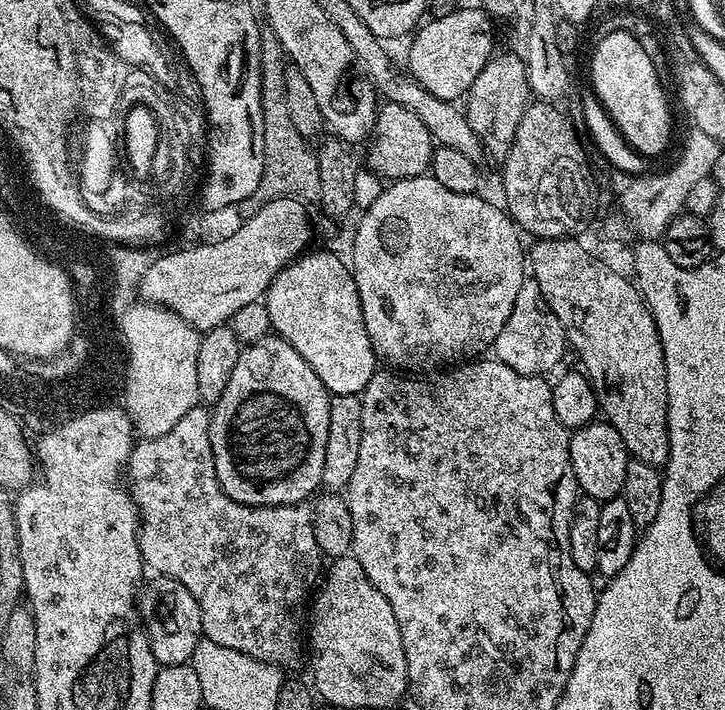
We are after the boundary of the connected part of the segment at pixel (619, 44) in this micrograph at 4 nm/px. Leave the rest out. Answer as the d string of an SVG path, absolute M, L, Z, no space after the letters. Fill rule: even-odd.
M608 32L592 52L592 83L590 88L600 99L618 131L645 157L656 156L672 136L672 116L668 113L666 89L661 83L650 54L639 39L628 32Z

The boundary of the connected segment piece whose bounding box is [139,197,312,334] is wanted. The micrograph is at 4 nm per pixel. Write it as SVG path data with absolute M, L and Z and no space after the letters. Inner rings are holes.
M275 197L253 211L241 228L222 242L181 246L177 252L157 255L142 272L139 295L177 312L200 334L225 327L242 306L260 300L278 273L311 245L312 224L306 209L305 202L297 198Z

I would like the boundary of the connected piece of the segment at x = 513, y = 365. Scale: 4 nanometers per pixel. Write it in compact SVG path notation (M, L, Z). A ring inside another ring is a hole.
M524 279L521 290L518 291L518 296L514 301L513 310L490 348L495 359L510 366L510 370L518 370L518 374L527 376L548 374L548 371L563 358L564 348L566 352L564 331L558 318L550 310L536 280Z

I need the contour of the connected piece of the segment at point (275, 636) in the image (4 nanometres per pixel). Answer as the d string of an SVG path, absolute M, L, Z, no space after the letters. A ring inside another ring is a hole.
M197 406L186 413L170 434L162 438L141 439L132 449L132 457L128 459L126 469L126 484L132 493L132 500L140 511L140 553L145 565L152 568L153 573L160 576L169 576L171 580L182 582L190 594L194 594L194 602L198 602L198 610L202 614L202 630L207 639L218 642L220 646L230 646L232 650L238 650L242 654L250 654L252 658L258 658L267 664L285 666L292 664L303 653L306 648L306 609L310 604L310 597L317 587L322 576L322 564L320 559L322 553L318 546L318 538L314 536L314 518L312 517L312 504L287 504L286 506L258 506L251 508L248 504L234 502L222 490L222 486L216 477L214 470L214 454L210 446L210 434L208 433L208 422L210 412L207 407Z

